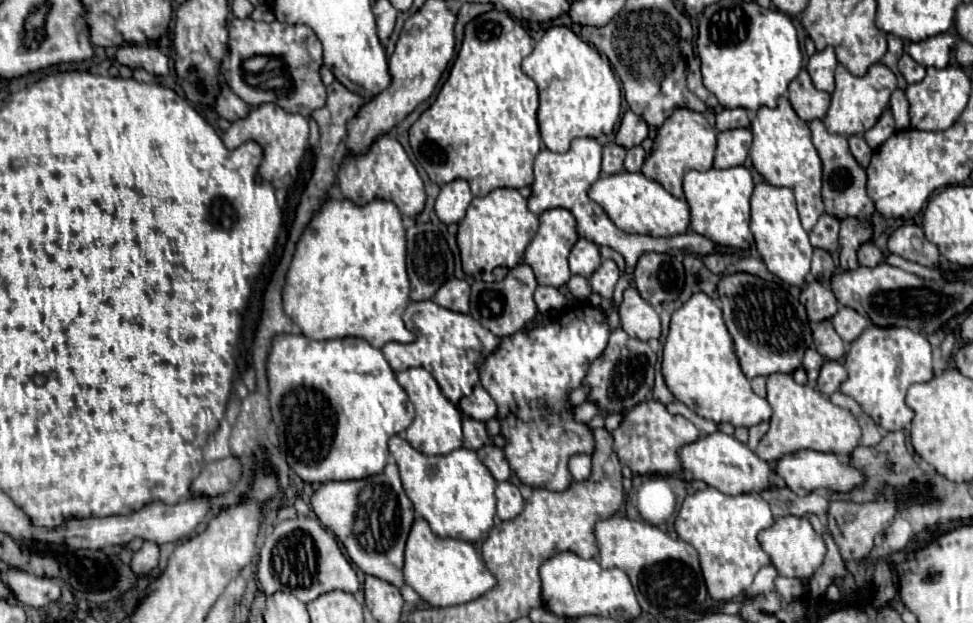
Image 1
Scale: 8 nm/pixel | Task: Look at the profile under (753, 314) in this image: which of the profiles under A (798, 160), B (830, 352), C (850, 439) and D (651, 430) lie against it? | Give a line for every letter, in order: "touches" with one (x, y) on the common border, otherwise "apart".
A: apart
B: touches (812, 336)
C: touches (779, 372)
D: apart

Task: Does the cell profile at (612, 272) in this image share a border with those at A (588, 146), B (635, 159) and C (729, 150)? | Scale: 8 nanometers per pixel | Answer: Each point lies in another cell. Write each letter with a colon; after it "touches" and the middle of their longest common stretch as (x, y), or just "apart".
A: touches (615, 285)
B: apart
C: apart

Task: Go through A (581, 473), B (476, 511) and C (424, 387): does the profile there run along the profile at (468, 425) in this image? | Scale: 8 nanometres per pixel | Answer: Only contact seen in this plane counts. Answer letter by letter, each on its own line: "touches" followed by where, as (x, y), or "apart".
A: apart
B: touches (468, 448)
C: touches (461, 430)

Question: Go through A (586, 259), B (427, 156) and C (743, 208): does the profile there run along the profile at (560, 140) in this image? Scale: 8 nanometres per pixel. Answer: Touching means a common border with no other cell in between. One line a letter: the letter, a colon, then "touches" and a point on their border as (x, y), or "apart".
A: apart
B: touches (537, 92)
C: apart

